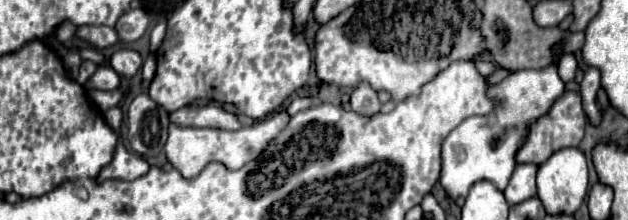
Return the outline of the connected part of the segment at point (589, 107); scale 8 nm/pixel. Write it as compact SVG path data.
M589 68L581 82L581 98L583 98L583 110L593 126L599 126L603 118L601 108L597 104L599 88L601 88L601 72L597 68Z

